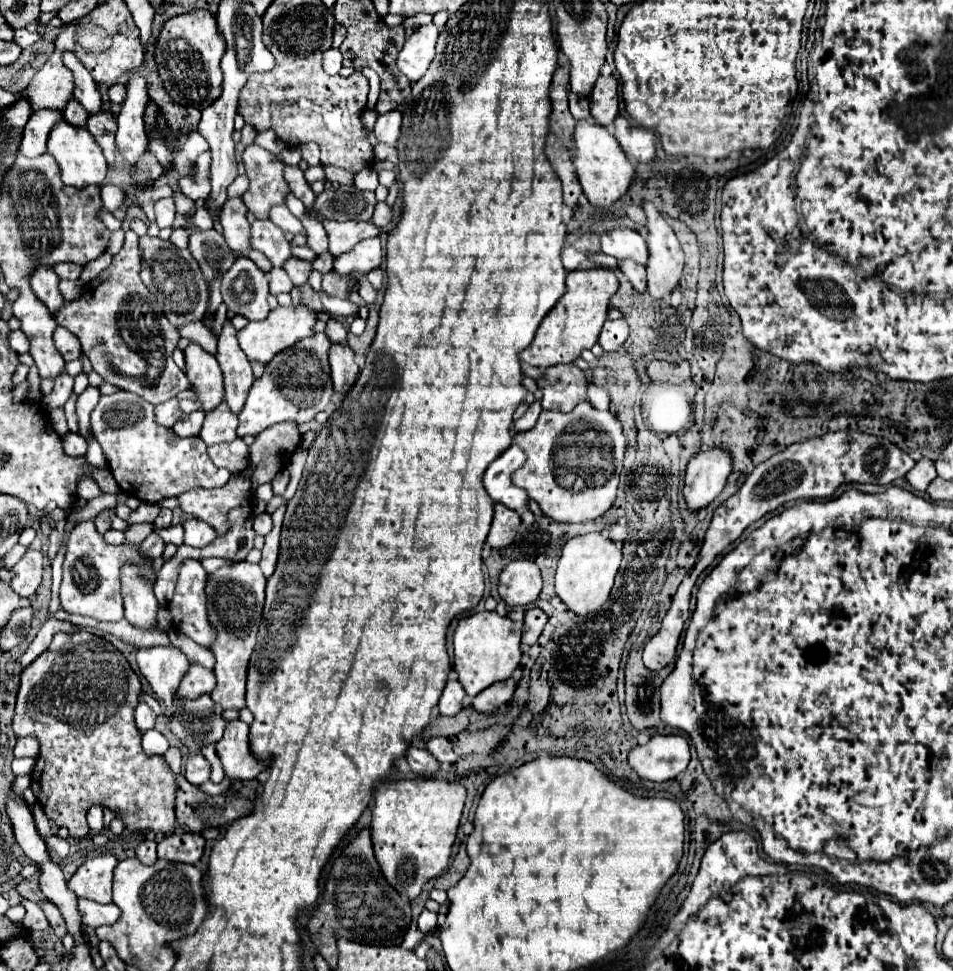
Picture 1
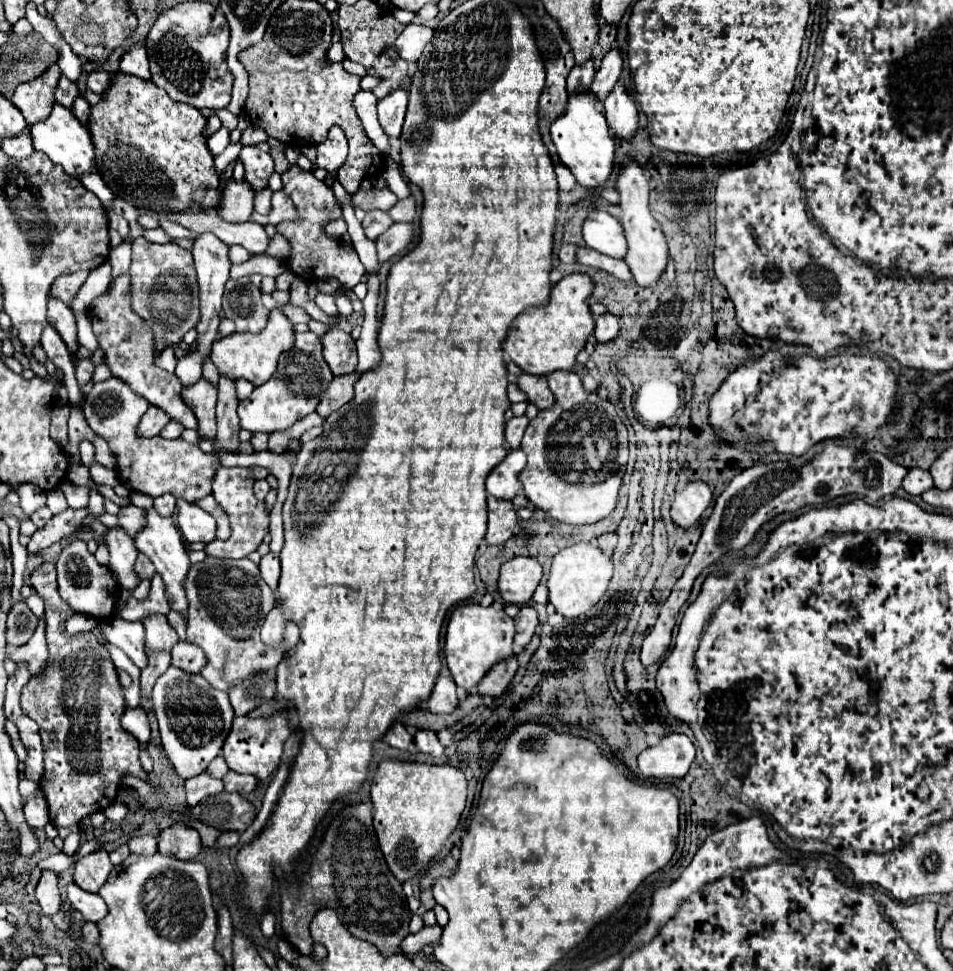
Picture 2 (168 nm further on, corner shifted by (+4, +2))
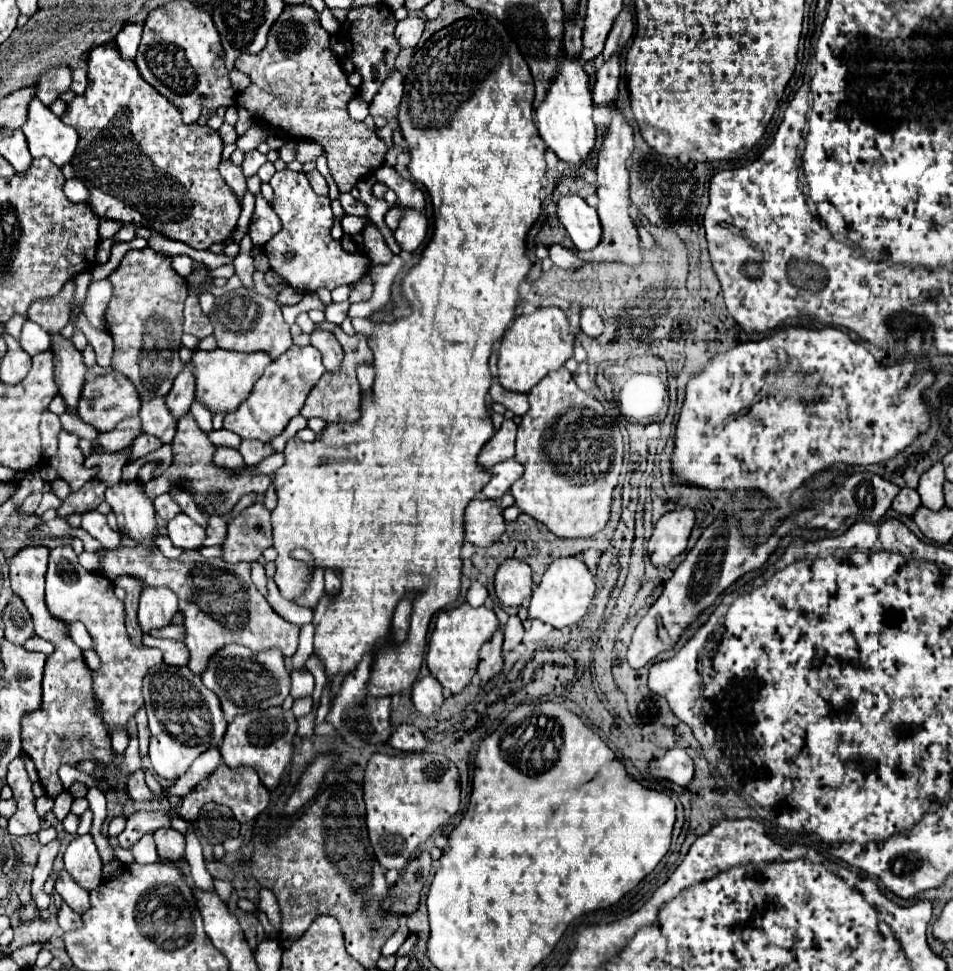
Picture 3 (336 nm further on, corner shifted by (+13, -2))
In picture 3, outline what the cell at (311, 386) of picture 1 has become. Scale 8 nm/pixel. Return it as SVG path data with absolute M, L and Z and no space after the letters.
M293 345L289 353L283 353L277 361L273 361L263 377L255 383L251 395L247 401L235 411L225 417L223 427L237 433L241 439L259 439L259 441L271 441L273 437L281 435L287 423L299 415L309 391L319 381L321 373L325 373L325 367L321 363L321 353L317 353L315 347L297 347Z

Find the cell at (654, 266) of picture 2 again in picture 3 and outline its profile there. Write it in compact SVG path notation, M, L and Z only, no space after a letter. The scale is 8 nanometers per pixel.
M611 105L611 121L605 129L603 143L597 155L597 197L599 197L599 219L603 227L603 235L599 245L589 251L589 259L597 261L623 261L631 267L639 265L641 261L641 241L637 235L637 227L629 217L629 171L627 159L633 153L633 127L631 123Z

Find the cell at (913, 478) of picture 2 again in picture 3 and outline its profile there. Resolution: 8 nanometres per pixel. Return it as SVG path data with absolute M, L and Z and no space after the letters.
M901 489L897 499L891 505L893 511L897 511L901 515L909 515L909 517L917 511L917 507L921 507L921 499L915 489Z

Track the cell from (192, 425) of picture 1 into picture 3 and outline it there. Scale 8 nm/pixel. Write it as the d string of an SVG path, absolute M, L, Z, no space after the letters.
M139 435L139 437L135 439L135 445L133 445L131 461L139 459L139 457L145 457L145 455L149 455L151 451L157 451L161 445L163 445L163 443L161 443L157 437L153 437L153 435Z

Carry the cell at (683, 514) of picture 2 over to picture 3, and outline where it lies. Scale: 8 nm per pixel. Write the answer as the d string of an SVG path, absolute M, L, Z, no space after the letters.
M683 507L681 511L665 513L651 535L651 541L647 545L651 563L655 567L667 567L673 557L685 553L687 539L691 535L695 523L695 513L689 507Z

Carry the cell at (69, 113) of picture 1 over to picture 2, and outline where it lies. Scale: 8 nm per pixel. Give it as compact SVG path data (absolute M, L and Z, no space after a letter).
M60 77L60 83L56 87L56 103L60 103L62 107L70 109L70 105L74 103L74 99L78 97L78 87L76 83L68 81L66 77Z

